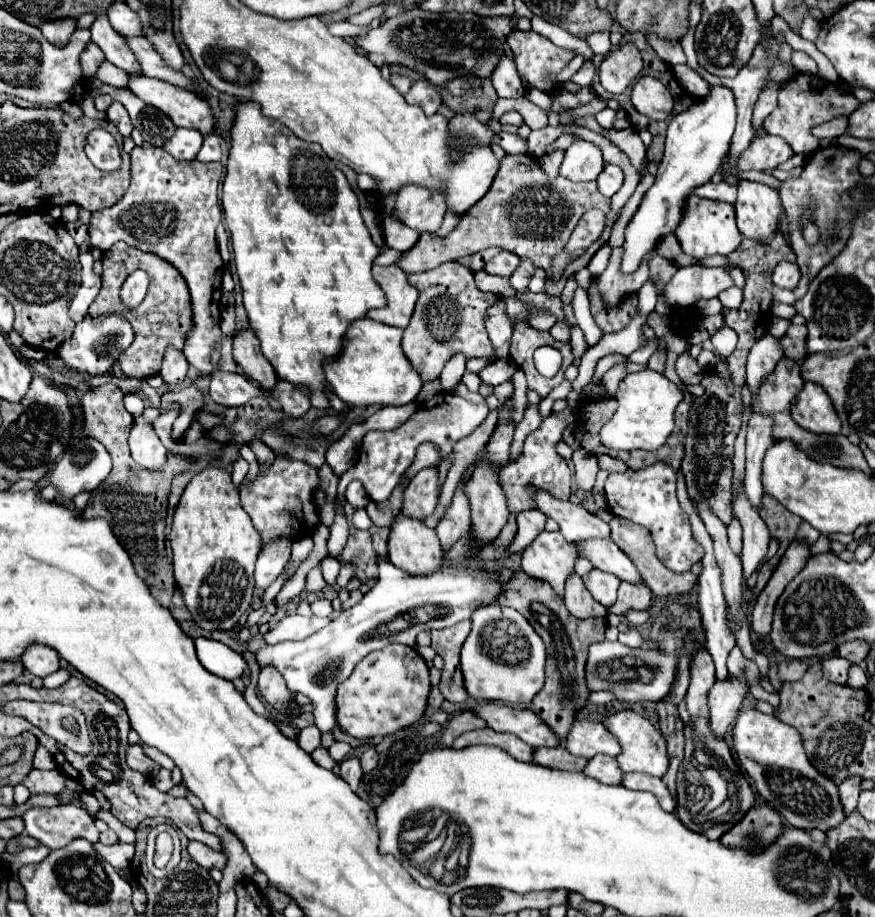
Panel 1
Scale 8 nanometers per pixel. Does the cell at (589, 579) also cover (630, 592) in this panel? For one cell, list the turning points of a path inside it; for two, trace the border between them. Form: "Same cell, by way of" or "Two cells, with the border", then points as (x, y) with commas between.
Two cells, with the border (608, 608), (611, 608), (611, 605), (613, 605), (613, 603), (617, 601), (618, 590), (621, 581)

